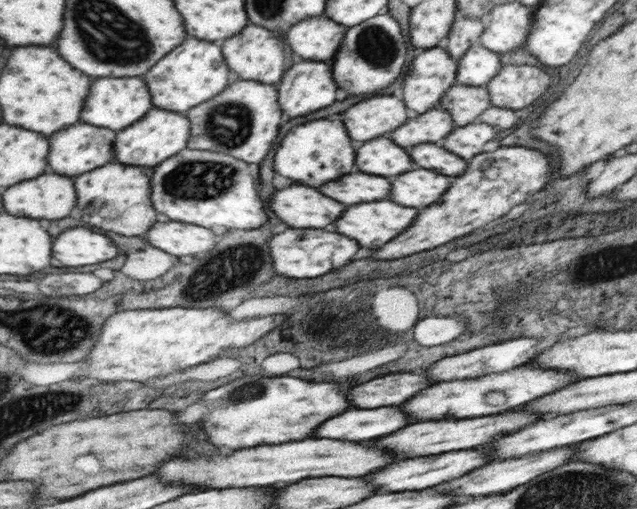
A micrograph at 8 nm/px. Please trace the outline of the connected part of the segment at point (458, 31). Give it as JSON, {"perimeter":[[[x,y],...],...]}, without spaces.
{"perimeter":[[[463,18],[456,20],[449,38],[441,44],[456,60],[460,58],[475,44],[479,44],[479,38],[486,31],[485,20],[477,18]]]}

